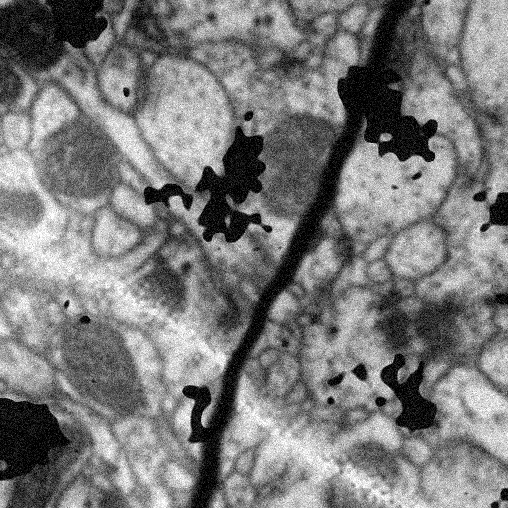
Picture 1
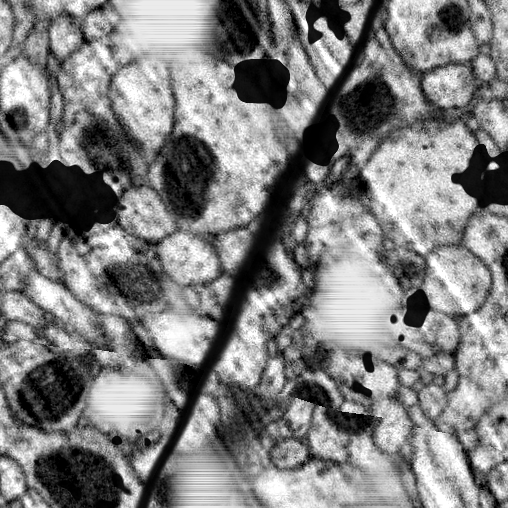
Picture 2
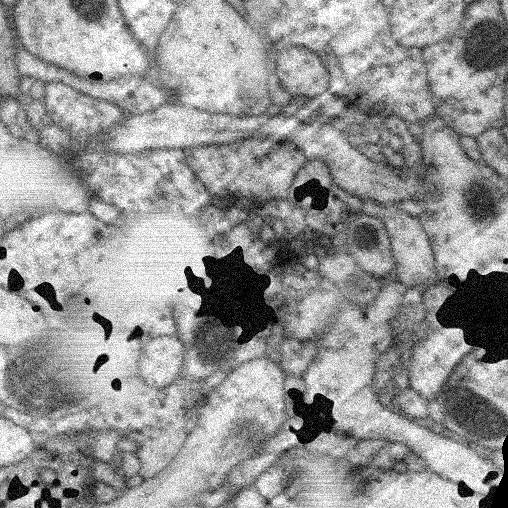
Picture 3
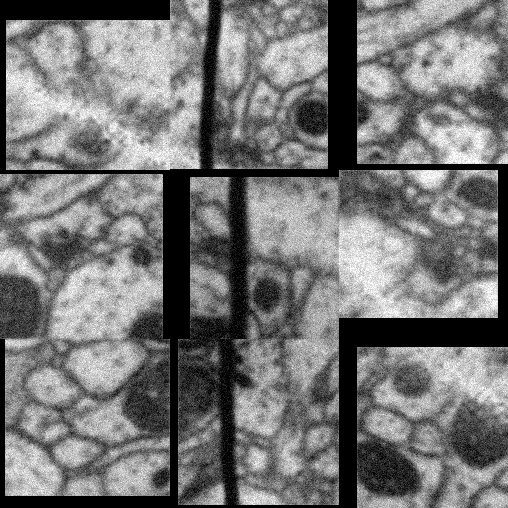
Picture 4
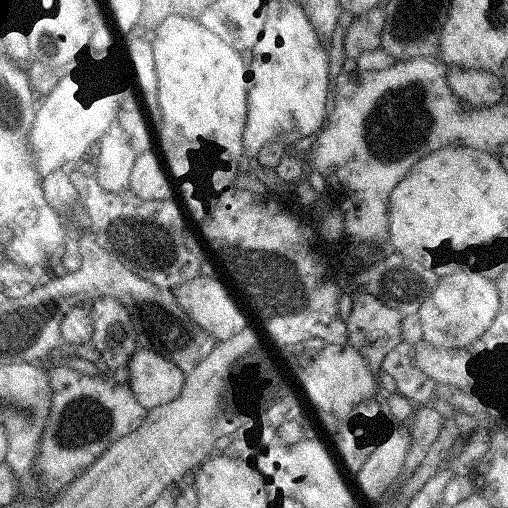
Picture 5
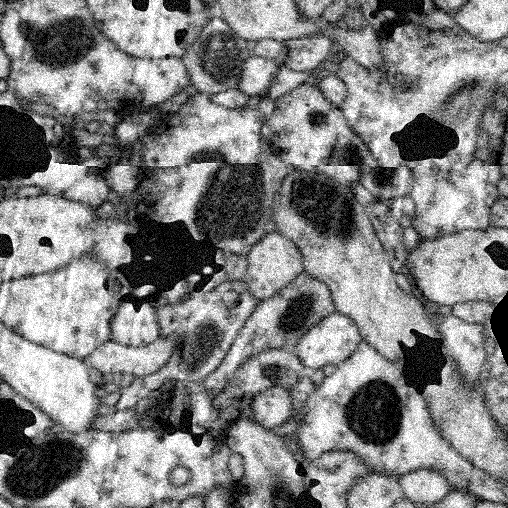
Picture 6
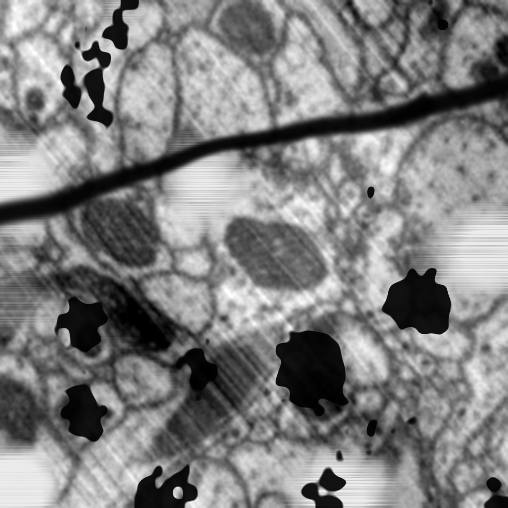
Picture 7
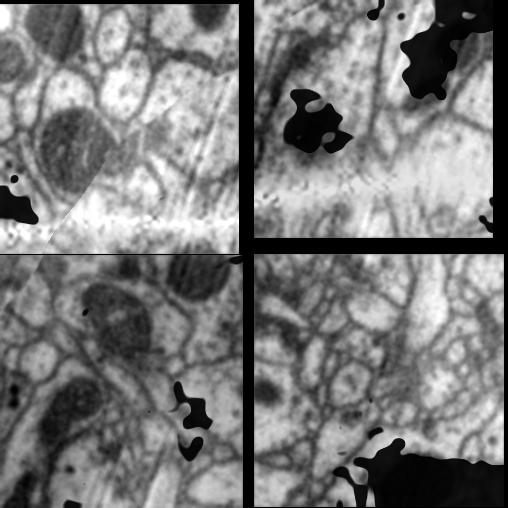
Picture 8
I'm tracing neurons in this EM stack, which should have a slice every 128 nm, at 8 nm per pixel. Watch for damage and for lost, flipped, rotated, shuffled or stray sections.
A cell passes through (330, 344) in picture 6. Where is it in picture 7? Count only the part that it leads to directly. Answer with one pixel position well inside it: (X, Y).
(142, 381)

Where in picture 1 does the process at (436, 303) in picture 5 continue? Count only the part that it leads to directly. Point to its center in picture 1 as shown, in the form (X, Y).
(417, 252)

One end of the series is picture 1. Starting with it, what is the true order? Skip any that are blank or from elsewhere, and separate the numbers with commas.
1, 8, 3, 4, 2, 7, 5, 6

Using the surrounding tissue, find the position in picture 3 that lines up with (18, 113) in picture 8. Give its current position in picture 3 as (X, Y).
(6, 424)

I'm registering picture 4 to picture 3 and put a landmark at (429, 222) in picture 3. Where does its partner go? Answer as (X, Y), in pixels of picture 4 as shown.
(390, 67)

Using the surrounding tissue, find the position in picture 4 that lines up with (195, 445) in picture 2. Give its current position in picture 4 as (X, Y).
(381, 251)

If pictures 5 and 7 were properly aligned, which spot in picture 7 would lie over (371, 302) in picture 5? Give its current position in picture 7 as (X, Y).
(384, 276)

